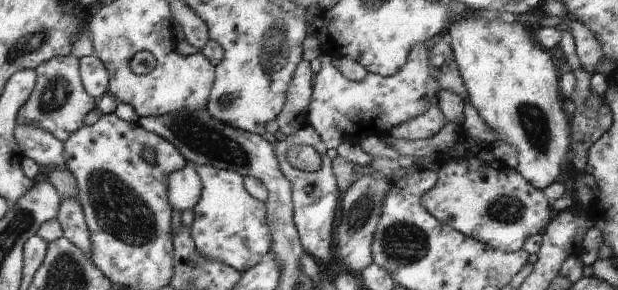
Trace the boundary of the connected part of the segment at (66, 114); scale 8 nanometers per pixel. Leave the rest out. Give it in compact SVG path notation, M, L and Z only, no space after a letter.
M73 55L56 56L40 64L35 72L36 85L26 104L20 108L16 124L36 126L64 143L74 132L85 126L84 118L88 113L96 110L97 100L86 94L81 82L80 59Z

